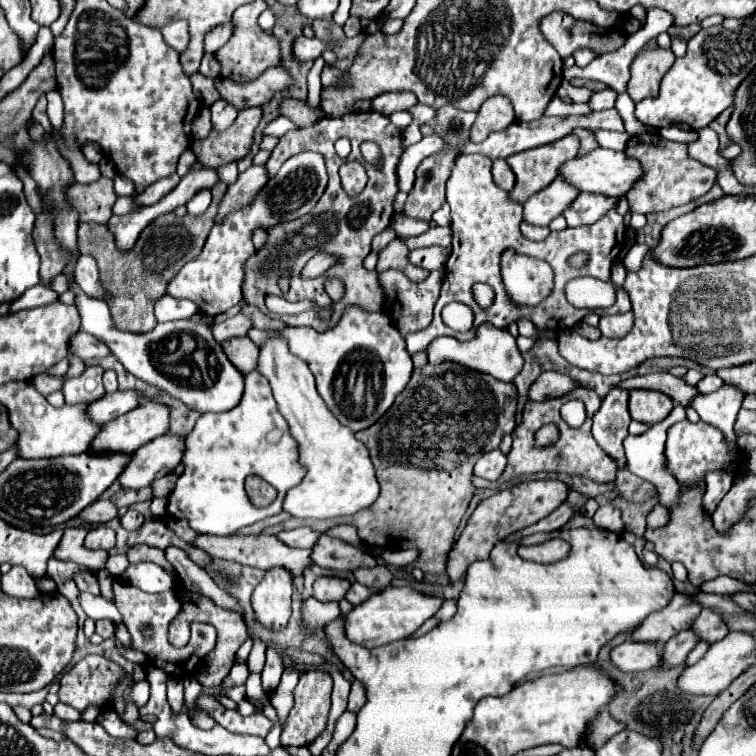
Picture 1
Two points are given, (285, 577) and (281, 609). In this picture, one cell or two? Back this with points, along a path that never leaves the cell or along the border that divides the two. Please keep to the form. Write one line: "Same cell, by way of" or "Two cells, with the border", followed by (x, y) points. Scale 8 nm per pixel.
Same cell, by way of (276, 593)

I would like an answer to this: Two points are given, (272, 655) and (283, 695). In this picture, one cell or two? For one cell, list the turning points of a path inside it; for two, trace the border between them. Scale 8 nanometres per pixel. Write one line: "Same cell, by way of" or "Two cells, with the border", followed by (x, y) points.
Two cells, with the border (268, 694), (272, 690), (275, 690), (275, 687), (279, 685), (282, 674), (284, 673), (284, 670), (287, 669)

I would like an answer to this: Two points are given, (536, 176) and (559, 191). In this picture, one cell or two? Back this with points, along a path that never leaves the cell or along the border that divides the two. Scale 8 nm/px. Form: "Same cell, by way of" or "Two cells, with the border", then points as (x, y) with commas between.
Two cells, with the border (522, 204), (526, 203), (527, 199), (530, 199), (533, 195), (535, 195), (535, 193), (542, 191), (551, 183), (554, 183), (554, 180), (558, 176)

